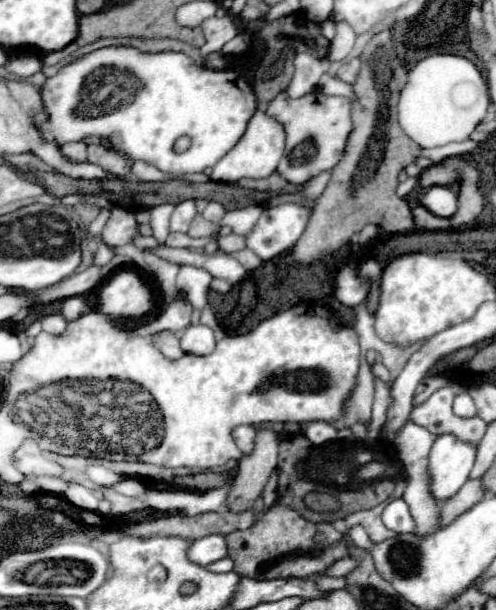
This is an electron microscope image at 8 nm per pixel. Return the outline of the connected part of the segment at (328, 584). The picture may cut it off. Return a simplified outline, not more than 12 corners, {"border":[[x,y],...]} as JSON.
{"border":[[314,575],[320,589],[344,589],[346,577]]}

